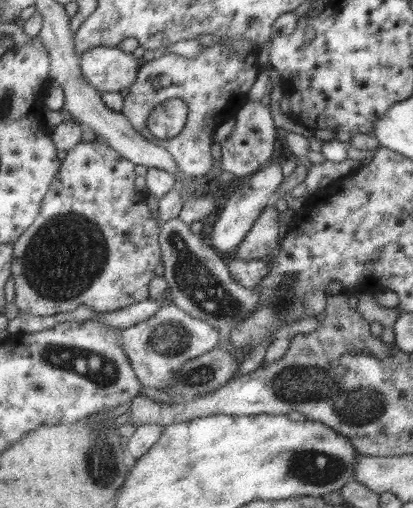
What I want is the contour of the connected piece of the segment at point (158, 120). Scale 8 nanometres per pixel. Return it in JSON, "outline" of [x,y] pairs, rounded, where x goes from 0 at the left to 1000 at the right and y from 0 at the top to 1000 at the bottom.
{"outline":[[[416,193],[378,207],[354,232],[354,252],[387,276],[421,272],[448,248],[453,207],[436,193]]]}

